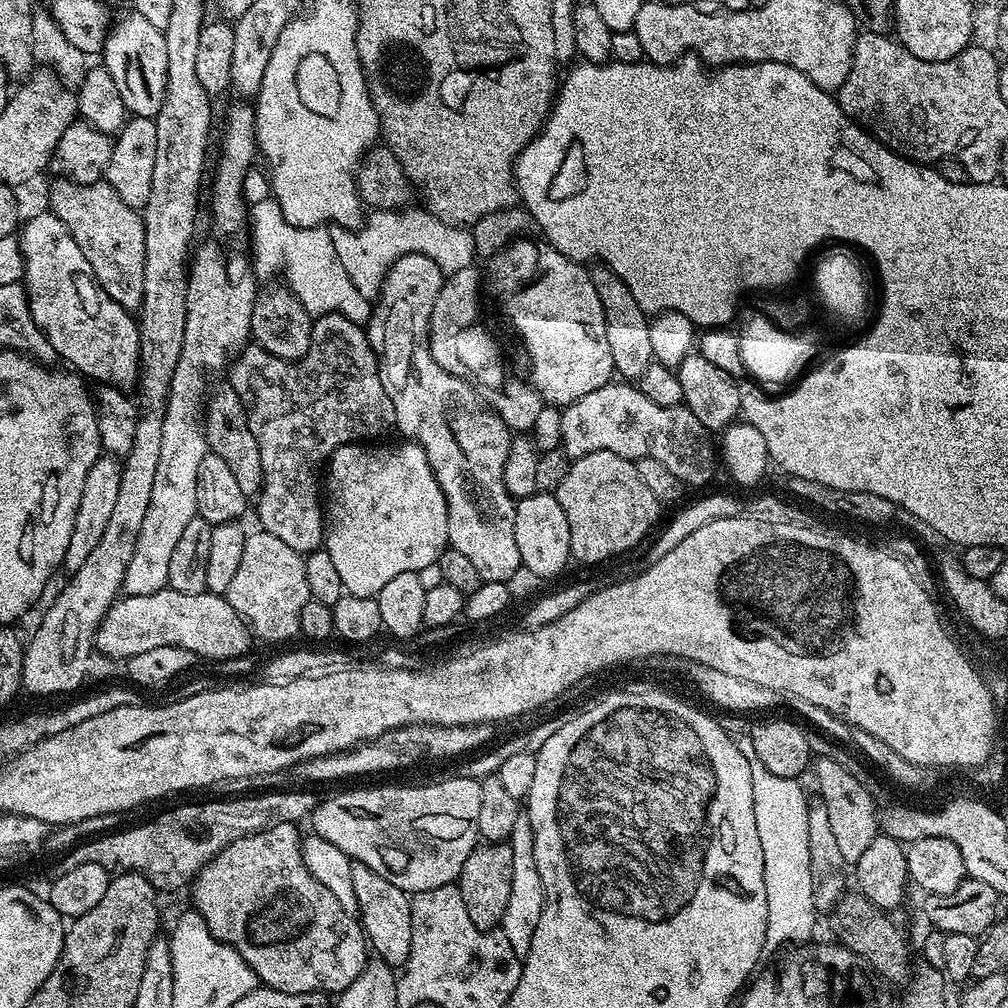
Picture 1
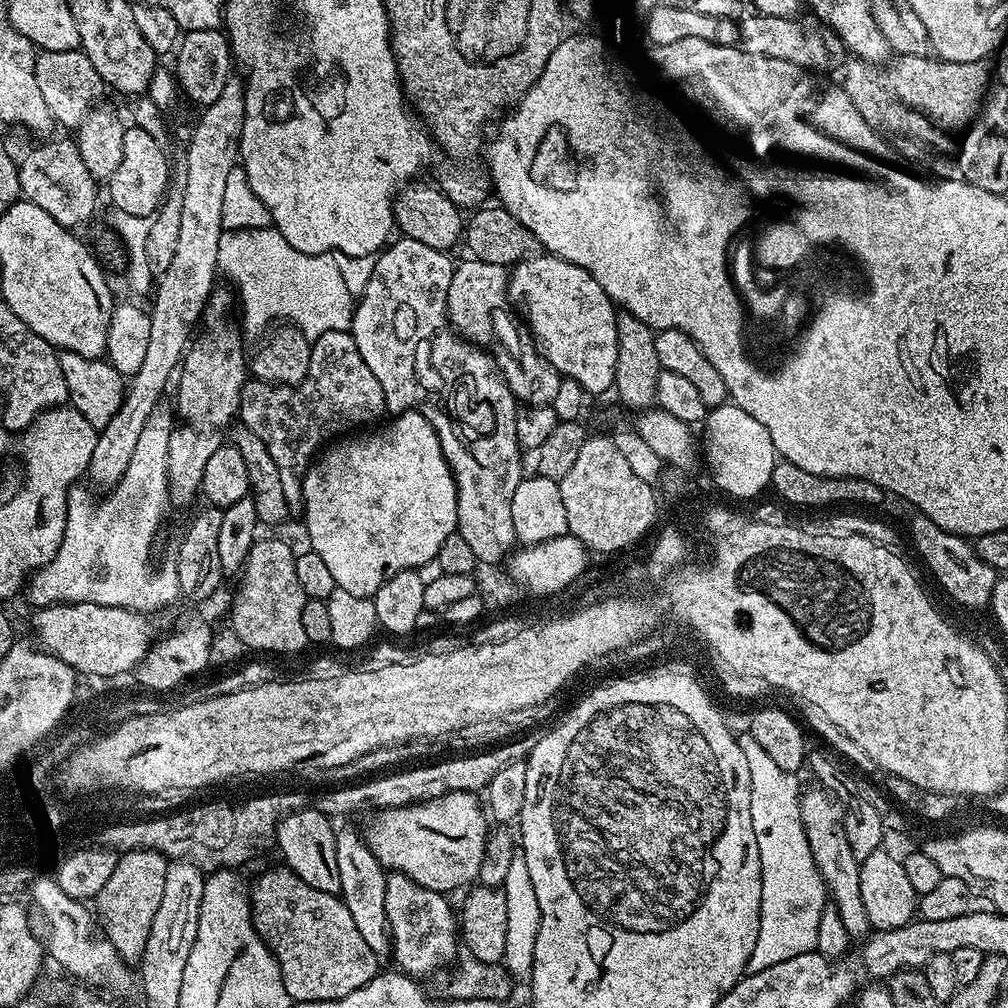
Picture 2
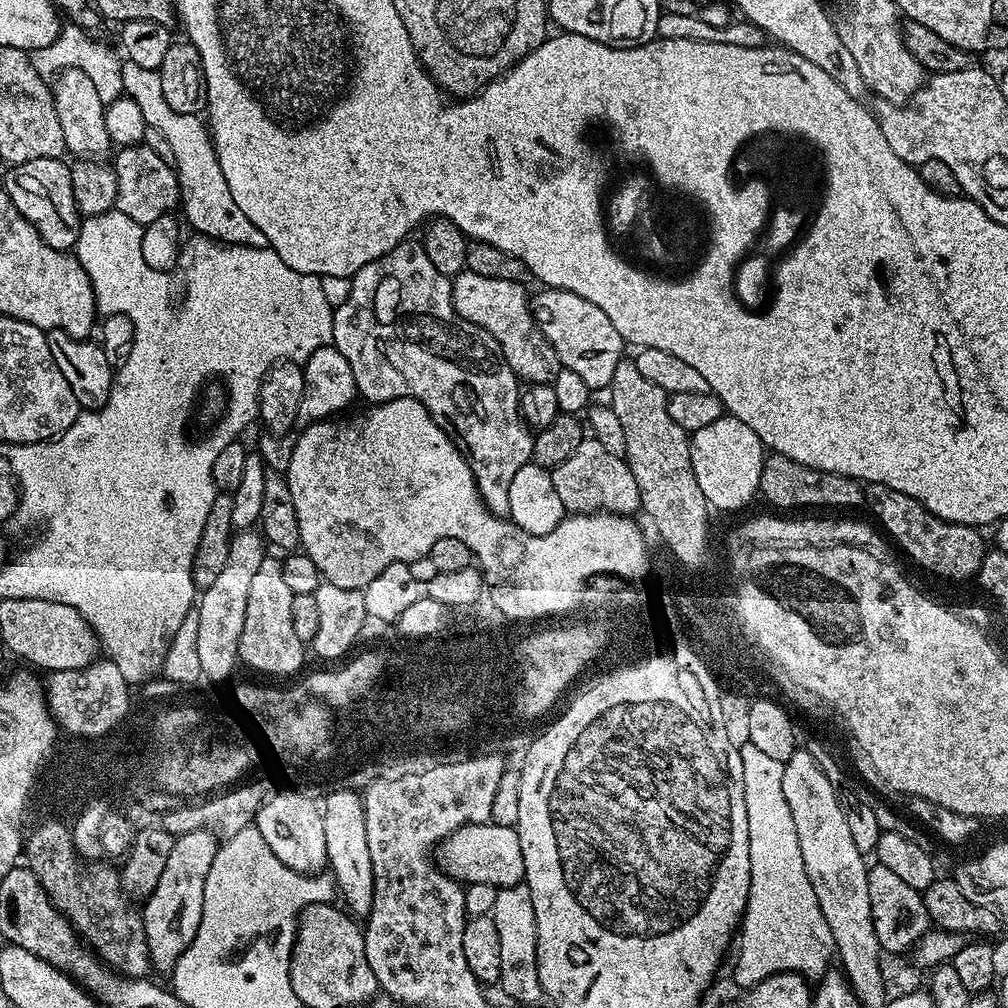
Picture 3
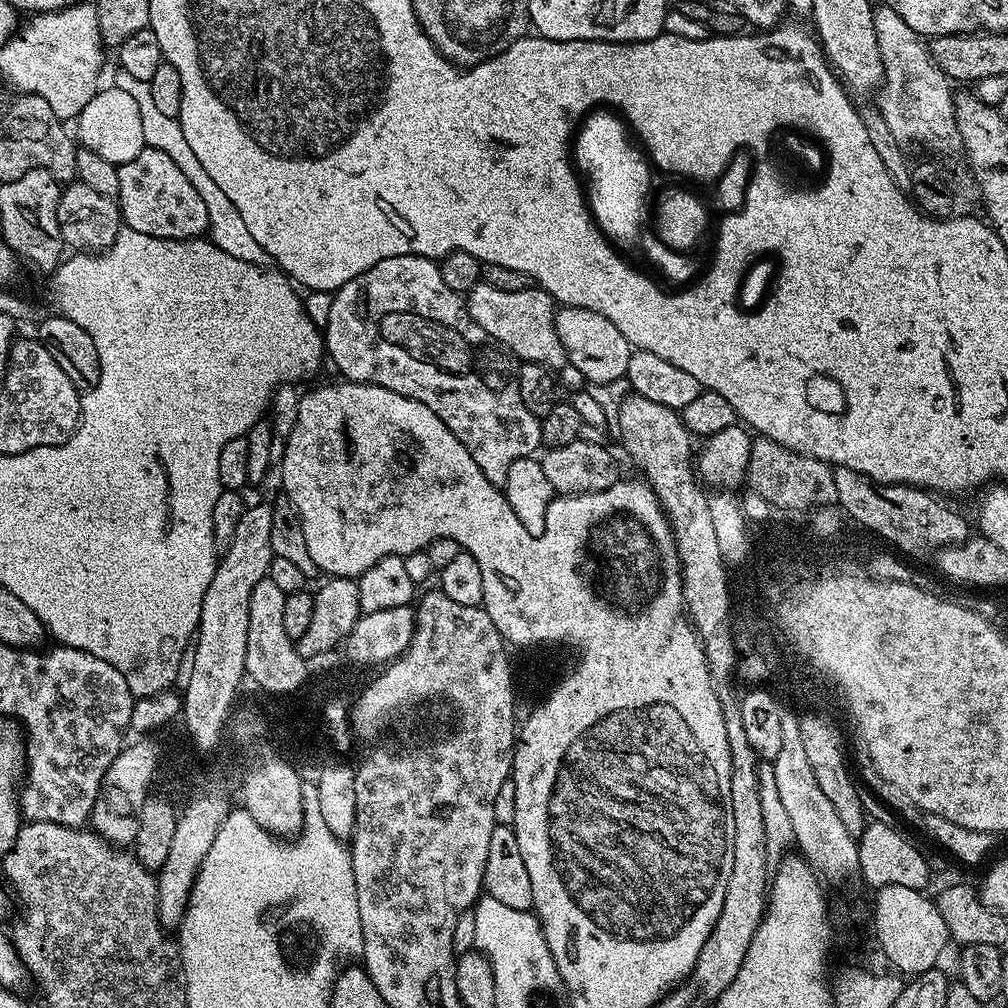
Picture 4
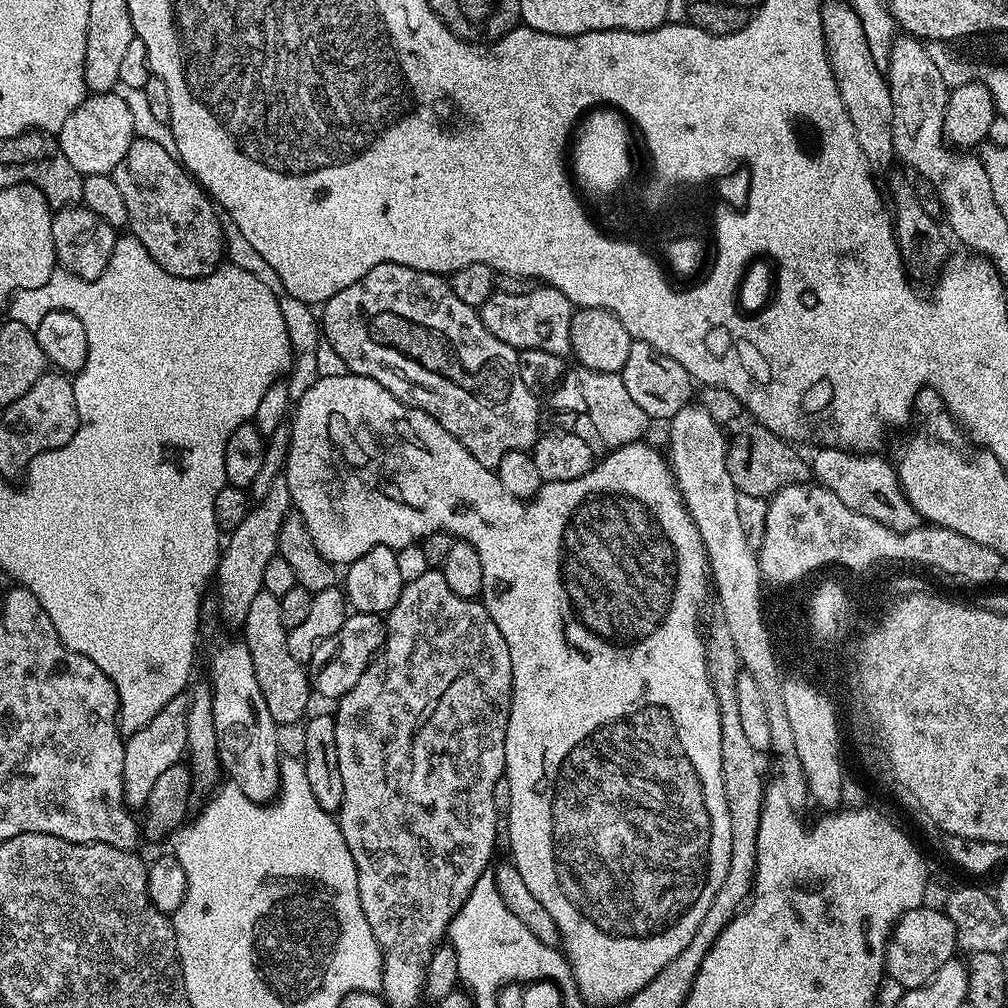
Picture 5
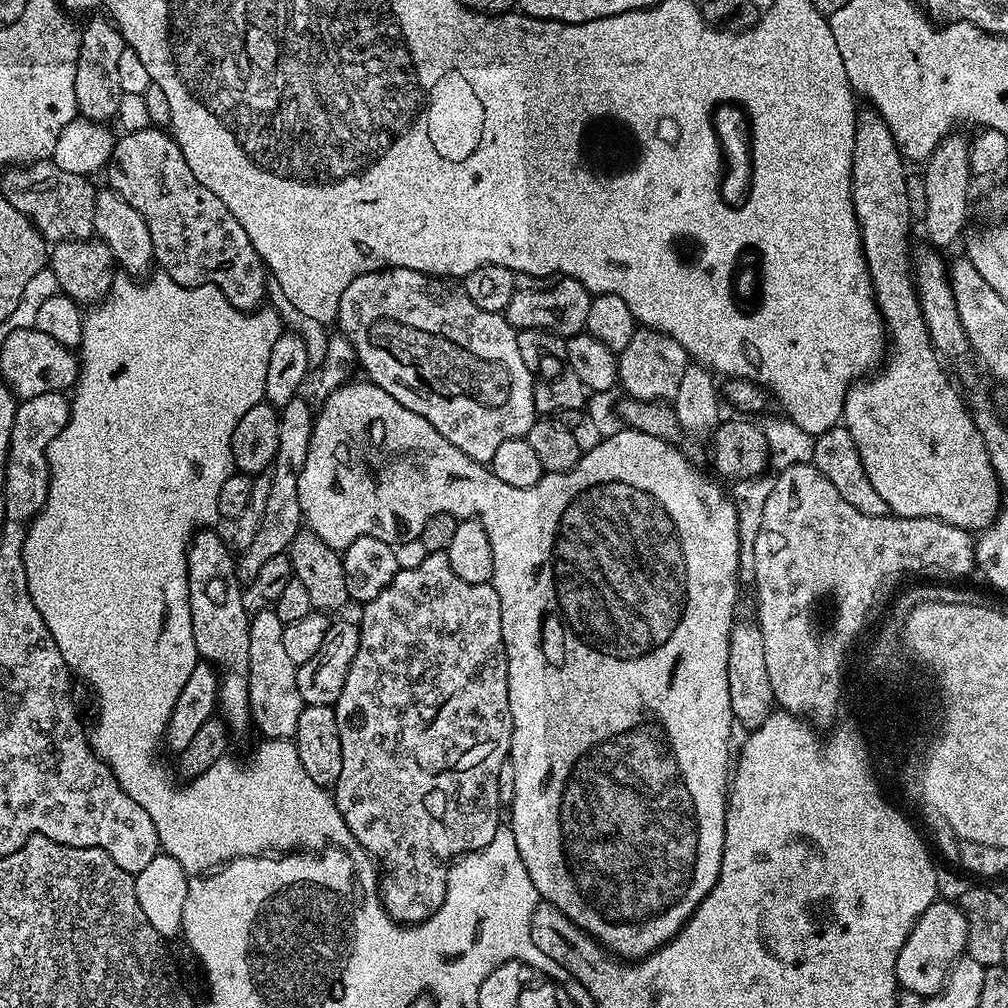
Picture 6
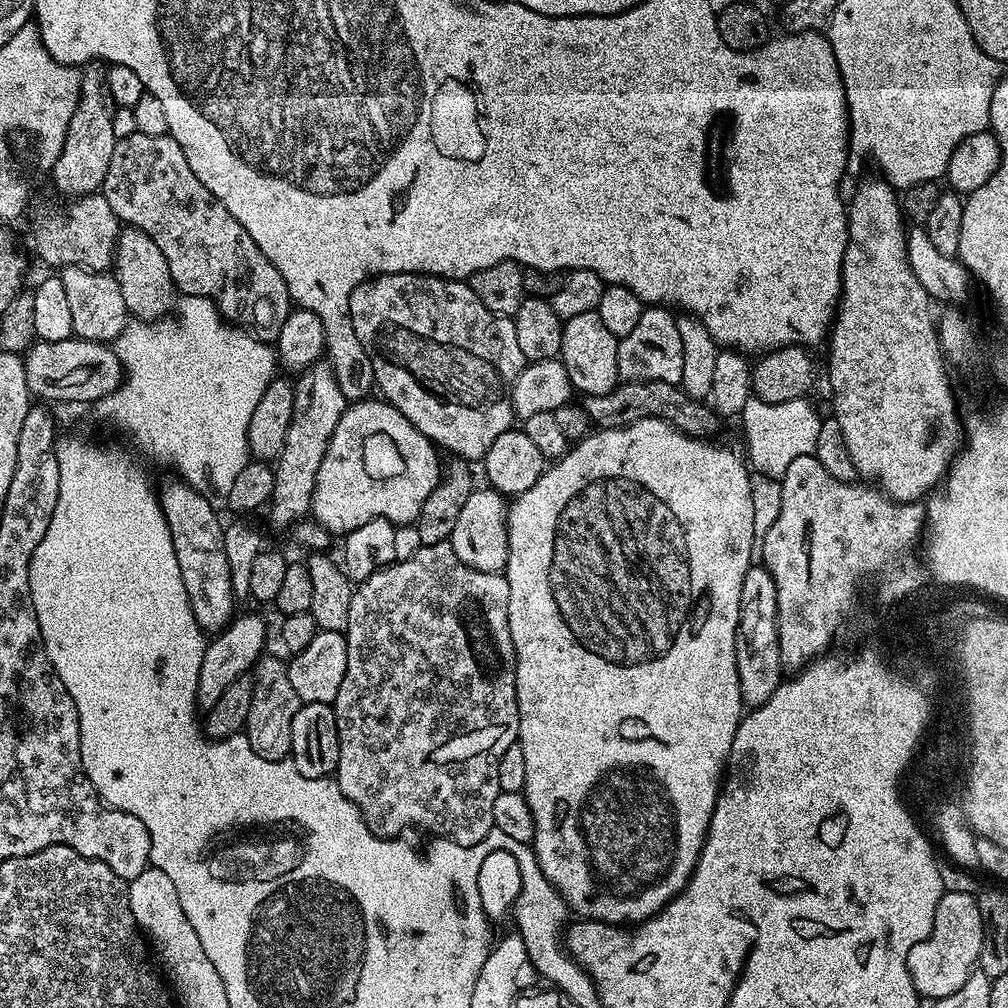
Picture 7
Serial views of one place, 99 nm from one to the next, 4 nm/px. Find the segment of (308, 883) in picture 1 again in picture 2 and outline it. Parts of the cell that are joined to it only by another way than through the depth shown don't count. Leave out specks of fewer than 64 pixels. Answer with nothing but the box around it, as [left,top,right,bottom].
[250,867,378,1002]

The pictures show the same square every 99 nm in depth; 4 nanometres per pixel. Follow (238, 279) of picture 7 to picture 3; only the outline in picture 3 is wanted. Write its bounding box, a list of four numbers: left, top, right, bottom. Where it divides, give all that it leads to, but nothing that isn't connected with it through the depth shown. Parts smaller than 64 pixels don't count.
[114,142,181,226]

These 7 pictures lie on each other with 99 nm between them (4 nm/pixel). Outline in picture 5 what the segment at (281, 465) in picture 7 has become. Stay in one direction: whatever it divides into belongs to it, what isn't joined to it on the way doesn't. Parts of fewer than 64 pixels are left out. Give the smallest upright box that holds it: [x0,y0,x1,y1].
[214,475,293,625]

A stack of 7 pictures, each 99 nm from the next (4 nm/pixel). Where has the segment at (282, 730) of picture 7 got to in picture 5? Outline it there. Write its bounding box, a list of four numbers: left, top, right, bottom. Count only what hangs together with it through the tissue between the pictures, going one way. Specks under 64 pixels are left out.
[242,591,310,726]

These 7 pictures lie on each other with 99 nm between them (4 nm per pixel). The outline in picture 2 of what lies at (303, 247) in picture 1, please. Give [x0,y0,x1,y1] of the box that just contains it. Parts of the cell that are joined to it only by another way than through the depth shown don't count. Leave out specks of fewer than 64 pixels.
[216,227,354,338]

